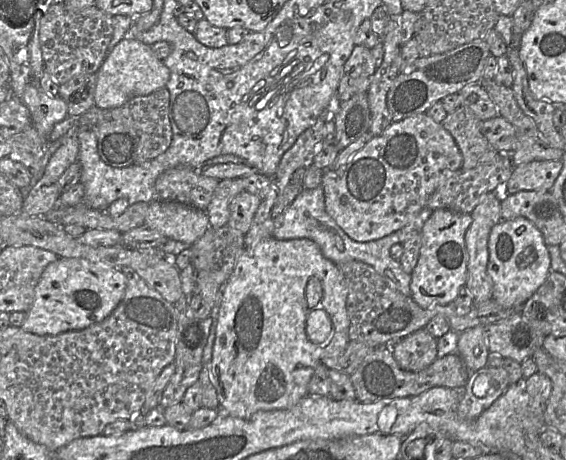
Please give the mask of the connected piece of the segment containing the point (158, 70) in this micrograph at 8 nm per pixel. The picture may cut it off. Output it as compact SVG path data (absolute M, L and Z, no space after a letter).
M127 35L108 52L96 73L95 105L101 109L120 107L134 97L149 95L158 89L164 88L169 78L169 69L164 62L155 55L152 47Z

